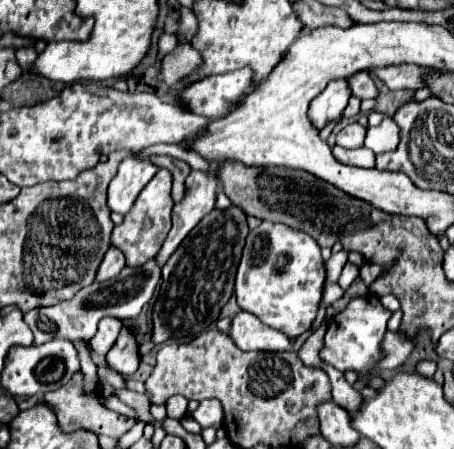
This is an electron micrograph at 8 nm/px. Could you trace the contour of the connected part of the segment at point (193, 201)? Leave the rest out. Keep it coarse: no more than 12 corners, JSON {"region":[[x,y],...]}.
{"region":[[194,169],[186,193],[174,203],[172,229],[156,255],[158,267],[214,209],[214,169]]}

